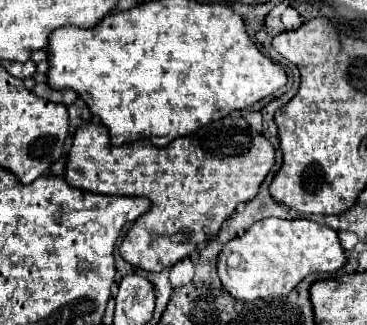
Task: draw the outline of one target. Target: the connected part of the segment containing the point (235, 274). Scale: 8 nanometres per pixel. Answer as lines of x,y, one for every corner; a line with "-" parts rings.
262,219
242,237
228,241
218,257
218,277
224,289
240,301
288,295
310,273
334,273
346,263
338,233
310,219

